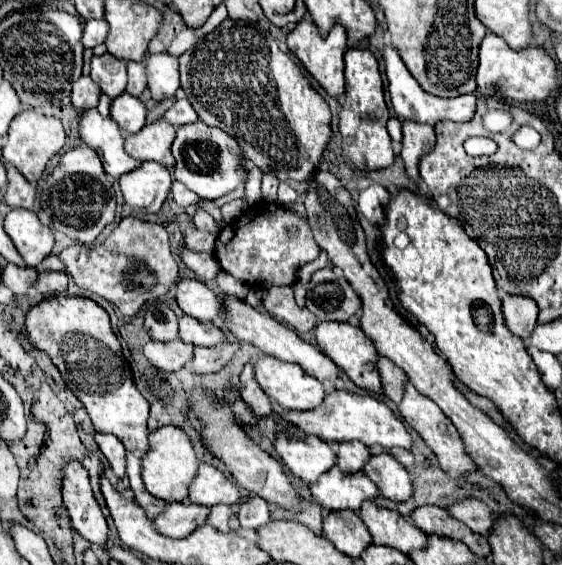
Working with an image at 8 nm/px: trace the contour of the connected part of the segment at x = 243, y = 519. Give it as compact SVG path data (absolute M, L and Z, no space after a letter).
M250 497L240 505L238 519L246 529L260 529L270 521L270 507L262 497Z

